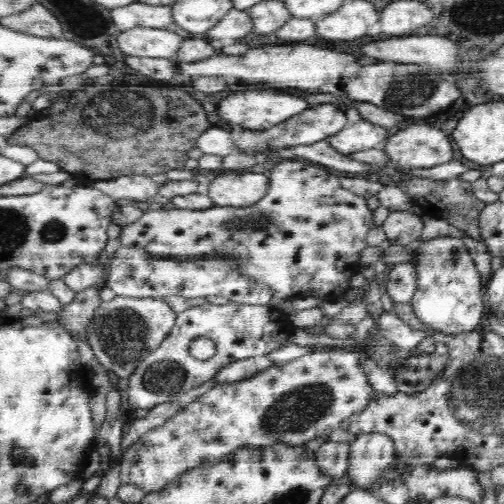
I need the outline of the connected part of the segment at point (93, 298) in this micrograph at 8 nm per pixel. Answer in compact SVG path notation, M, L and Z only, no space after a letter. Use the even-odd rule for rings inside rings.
M106 281L76 293L71 304L62 306L61 316L56 322L64 328L68 328L70 334L84 338L85 323L94 317L96 310L100 307L102 302L100 294L104 286L106 286Z

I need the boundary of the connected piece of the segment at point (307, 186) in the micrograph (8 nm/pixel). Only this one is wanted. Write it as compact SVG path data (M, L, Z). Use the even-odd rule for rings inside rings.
M280 160L268 172L266 196L252 206L234 208L214 204L206 210L176 207L167 210L155 205L142 212L138 222L122 227L118 240L124 247L134 246L147 255L175 261L195 261L205 256L234 261L242 277L270 287L277 299L314 297L323 302L336 301L344 296L352 276L360 272L360 254L368 247L368 232L375 227L372 211L363 196L342 188L340 174L330 174L326 168L302 160Z

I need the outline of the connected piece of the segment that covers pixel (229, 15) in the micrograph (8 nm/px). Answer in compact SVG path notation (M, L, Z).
M232 8L204 36L208 40L214 38L214 40L232 42L244 38L250 32L252 32L252 17L250 17L250 11L241 11Z

